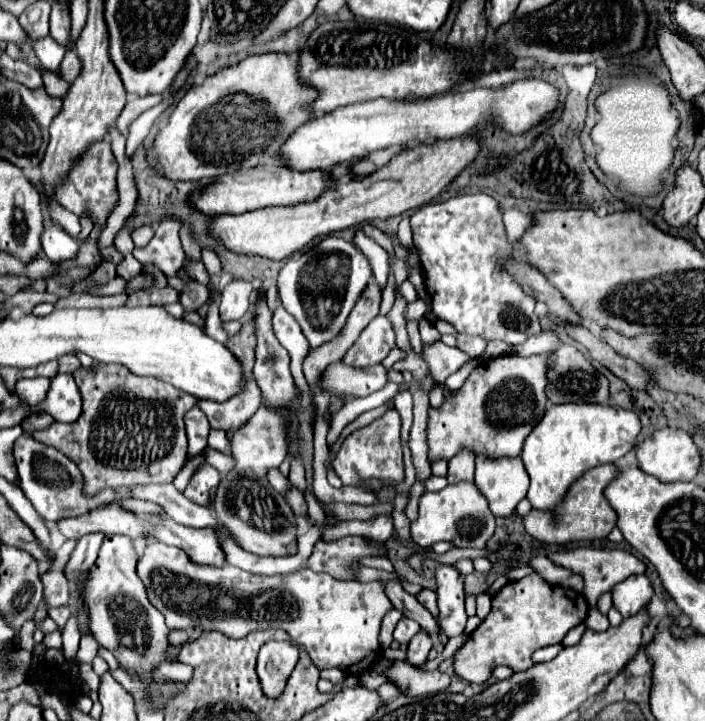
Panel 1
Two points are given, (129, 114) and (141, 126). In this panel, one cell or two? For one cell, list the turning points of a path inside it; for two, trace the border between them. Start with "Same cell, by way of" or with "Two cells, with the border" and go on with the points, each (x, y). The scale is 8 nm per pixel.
Two cells, with the border (127, 137), (129, 126), (143, 112), (146, 112), (147, 110), (150, 110), (151, 108), (158, 106), (166, 97)

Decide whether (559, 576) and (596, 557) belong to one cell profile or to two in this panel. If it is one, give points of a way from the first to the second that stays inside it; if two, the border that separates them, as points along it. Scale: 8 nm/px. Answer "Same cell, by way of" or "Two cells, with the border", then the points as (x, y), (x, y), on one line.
Two cells, with the border (548, 554), (548, 559), (551, 559), (555, 564), (568, 568), (583, 577), (584, 588), (582, 592)

